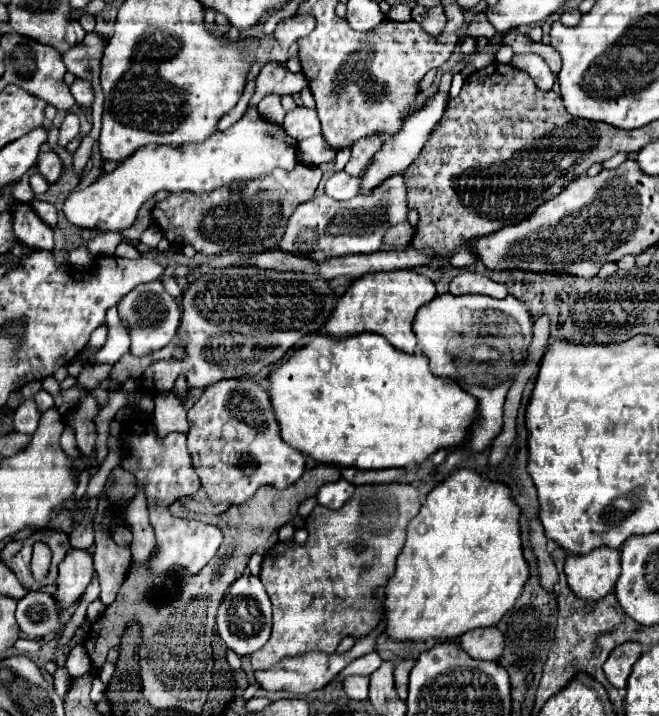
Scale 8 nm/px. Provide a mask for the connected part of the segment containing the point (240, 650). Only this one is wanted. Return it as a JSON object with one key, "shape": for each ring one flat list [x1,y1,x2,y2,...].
{"shape":[[244,574,240,576,230,588,228,596,222,600,216,616,216,628,222,640,226,642,228,648,232,648,238,656,252,654,260,650,268,638,270,638,270,626,272,626,272,608,270,608,270,598,260,582,258,576]]}

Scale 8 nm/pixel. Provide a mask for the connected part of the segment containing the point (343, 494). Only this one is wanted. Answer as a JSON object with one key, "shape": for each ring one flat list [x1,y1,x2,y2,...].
{"shape":[[340,480,340,482,332,482,328,486,322,486,320,492,316,494,316,498,326,508,340,508,344,502,348,502,354,496,354,490,356,490,354,484]]}

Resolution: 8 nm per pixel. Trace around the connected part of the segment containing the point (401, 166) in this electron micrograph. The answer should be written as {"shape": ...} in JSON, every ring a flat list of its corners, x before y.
{"shape":[[438,92,432,100,426,102,426,106,424,106,422,110,418,110,418,112,412,114,412,116,408,116,408,122,404,122,402,130,400,130,398,134,394,134,390,140,384,142,382,150,374,156,374,162,368,166,366,174,362,176,362,194,368,194,368,192,370,192,372,188,376,188,384,178,388,178,388,176,392,176,392,174,398,174,398,172,404,172,404,170,410,166,410,162,418,156,418,152,422,150,424,142,428,140,428,134,434,130,434,126,436,126,438,120,442,118,446,104,448,104,448,96,444,96,444,94]]}

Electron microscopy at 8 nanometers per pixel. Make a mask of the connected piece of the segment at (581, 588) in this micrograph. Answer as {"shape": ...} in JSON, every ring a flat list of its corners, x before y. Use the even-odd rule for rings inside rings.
{"shape":[[600,546,584,556,566,558,566,580,572,592,584,600,604,598,620,576,620,550]]}

